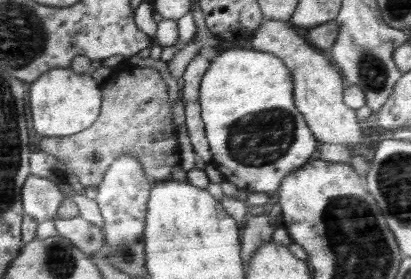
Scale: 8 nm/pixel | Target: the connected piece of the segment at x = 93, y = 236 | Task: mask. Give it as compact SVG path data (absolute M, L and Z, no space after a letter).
M81 215L71 218L54 219L58 234L67 237L78 249L83 250L89 257L101 253L104 248L103 230L89 222Z

